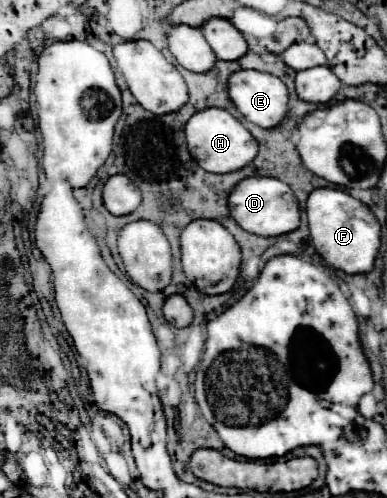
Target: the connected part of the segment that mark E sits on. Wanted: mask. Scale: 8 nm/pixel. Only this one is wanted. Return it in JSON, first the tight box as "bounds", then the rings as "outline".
{"bounds":[229,70,289,128],"outline":[[[239,70],[229,78],[229,96],[235,102],[237,110],[253,124],[261,126],[261,128],[275,128],[285,112],[287,112],[287,104],[289,104],[289,92],[287,86],[273,74],[267,72],[257,72],[257,70]]]}

